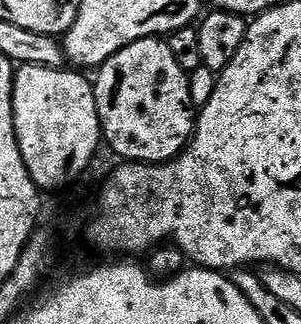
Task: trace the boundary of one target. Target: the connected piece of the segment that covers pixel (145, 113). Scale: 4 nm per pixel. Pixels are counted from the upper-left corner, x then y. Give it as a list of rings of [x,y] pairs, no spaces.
[[[146,37],[137,43],[129,43],[117,55],[98,66],[94,74],[97,115],[103,128],[103,141],[124,162],[141,165],[159,165],[162,161],[173,161],[191,141],[195,134],[196,110],[189,95],[188,70],[177,63],[170,44],[157,37]]]

